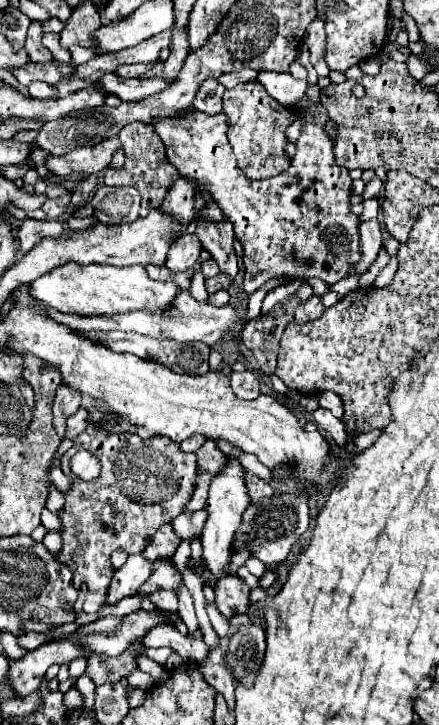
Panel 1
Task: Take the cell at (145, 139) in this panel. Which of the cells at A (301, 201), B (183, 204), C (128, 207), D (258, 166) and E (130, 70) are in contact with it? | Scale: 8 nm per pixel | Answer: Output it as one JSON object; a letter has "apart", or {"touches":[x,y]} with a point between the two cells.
{"A":{"touches":[165,152]},"B":{"touches":[168,191]},"C":{"touches":[130,186]},"D":"apart","E":"apart"}

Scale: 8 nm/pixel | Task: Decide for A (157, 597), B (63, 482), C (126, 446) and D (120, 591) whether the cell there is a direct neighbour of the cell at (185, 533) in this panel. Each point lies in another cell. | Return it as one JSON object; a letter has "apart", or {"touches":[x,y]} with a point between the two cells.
{"A":"apart","B":"apart","C":{"touches":[177,516]},"D":"apart"}

